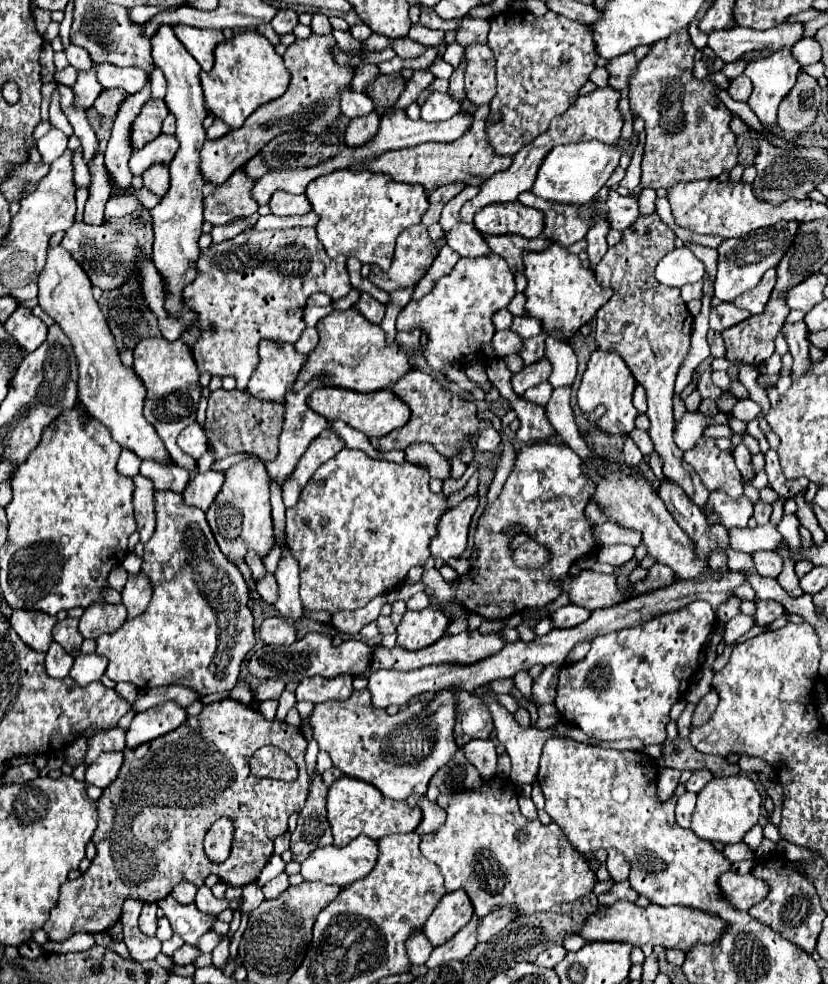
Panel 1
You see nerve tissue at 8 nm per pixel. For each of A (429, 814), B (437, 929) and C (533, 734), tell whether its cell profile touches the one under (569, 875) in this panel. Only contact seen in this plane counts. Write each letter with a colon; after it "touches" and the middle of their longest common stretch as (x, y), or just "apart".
A: touches (443, 821)
B: touches (467, 894)
C: touches (512, 781)

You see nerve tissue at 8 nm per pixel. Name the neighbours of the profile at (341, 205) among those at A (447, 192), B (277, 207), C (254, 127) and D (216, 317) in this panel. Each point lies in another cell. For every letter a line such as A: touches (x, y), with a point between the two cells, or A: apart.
A: touches (427, 209)
B: touches (308, 200)
C: apart
D: touches (323, 247)

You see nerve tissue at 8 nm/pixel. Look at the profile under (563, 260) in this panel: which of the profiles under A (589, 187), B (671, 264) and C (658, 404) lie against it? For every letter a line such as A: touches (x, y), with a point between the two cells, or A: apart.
A: apart
B: apart
C: touches (603, 288)

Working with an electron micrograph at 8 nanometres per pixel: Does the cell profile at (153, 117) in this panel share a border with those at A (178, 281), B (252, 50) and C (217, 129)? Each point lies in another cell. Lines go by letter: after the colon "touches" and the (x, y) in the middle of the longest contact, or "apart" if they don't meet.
A: touches (166, 107)
B: apart
C: apart

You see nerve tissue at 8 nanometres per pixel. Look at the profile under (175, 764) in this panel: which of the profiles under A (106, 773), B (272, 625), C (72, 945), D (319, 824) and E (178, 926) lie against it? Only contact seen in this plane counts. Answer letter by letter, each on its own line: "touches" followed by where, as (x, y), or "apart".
A: touches (118, 772)
B: apart
C: touches (70, 937)
D: touches (303, 805)
E: touches (162, 898)

